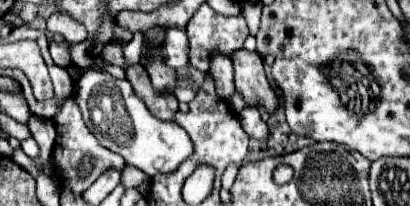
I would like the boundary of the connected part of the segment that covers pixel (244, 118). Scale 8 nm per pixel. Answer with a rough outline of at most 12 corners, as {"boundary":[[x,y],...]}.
{"boundary":[[245,107],[239,121],[249,137],[265,141],[269,125],[259,111]]}

